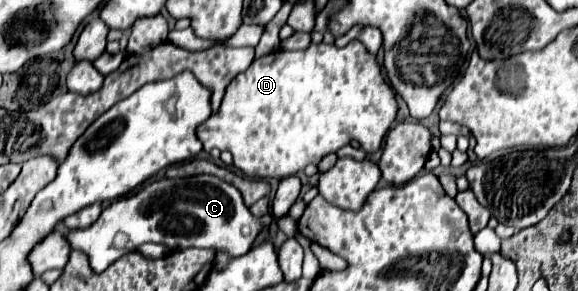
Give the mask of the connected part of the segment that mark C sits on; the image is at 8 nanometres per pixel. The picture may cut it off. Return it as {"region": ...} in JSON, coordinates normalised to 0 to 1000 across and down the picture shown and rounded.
{"region":[[[337,601],[320,615],[275,615],[254,643],[247,643],[240,663],[206,684],[196,704],[189,704],[164,773],[144,787],[144,794],[119,794],[116,828],[123,835],[123,856],[147,863],[164,918],[185,918],[220,863],[230,863],[244,835],[244,766],[237,753],[247,753],[247,835],[279,835],[292,856],[320,856],[320,849],[369,849],[379,863],[400,869],[400,883],[413,883],[427,869],[448,801],[452,780],[469,770],[474,753],[469,732],[445,749],[434,739],[434,725],[424,711],[417,663],[393,622],[372,608],[372,601]]]}

